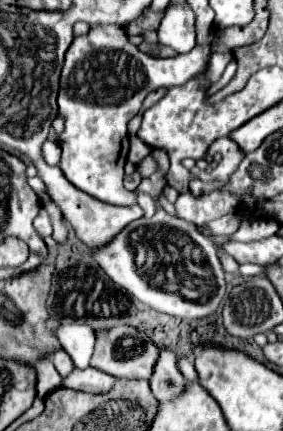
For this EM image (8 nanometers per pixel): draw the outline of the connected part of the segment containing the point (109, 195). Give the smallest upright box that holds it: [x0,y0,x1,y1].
[58,26,208,206]

